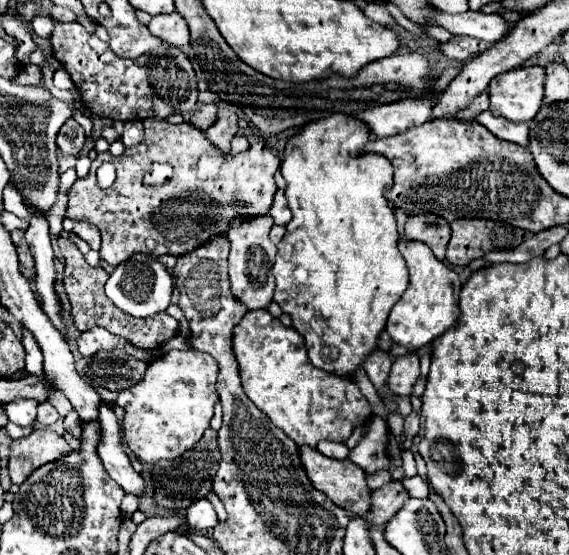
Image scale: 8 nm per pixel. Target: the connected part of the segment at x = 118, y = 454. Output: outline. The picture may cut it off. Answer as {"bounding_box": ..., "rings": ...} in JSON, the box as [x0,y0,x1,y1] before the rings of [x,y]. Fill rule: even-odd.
{"bounding_box":[99,402,145,500],"rings":[[[101,402],[99,407],[99,420],[102,427],[102,439],[99,444],[99,456],[101,462],[111,474],[111,478],[129,494],[143,500],[145,496],[145,480],[139,472],[133,470],[129,456],[121,448],[121,436],[119,436],[119,422],[115,418],[108,404]]]}

